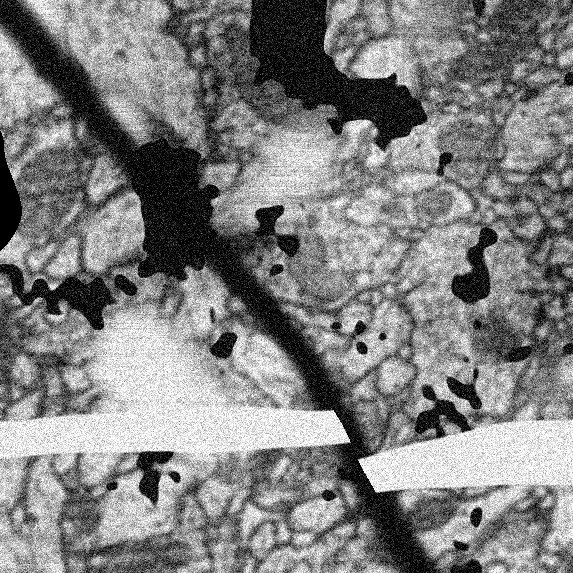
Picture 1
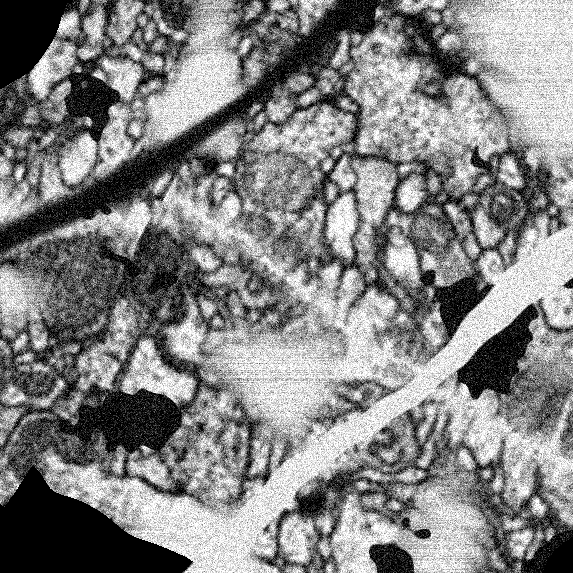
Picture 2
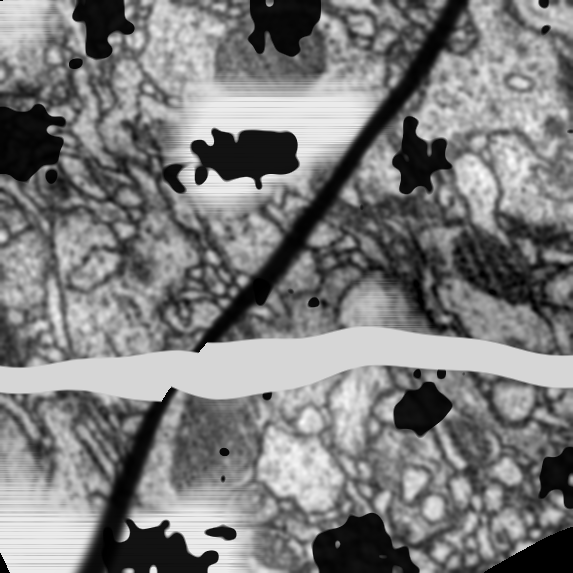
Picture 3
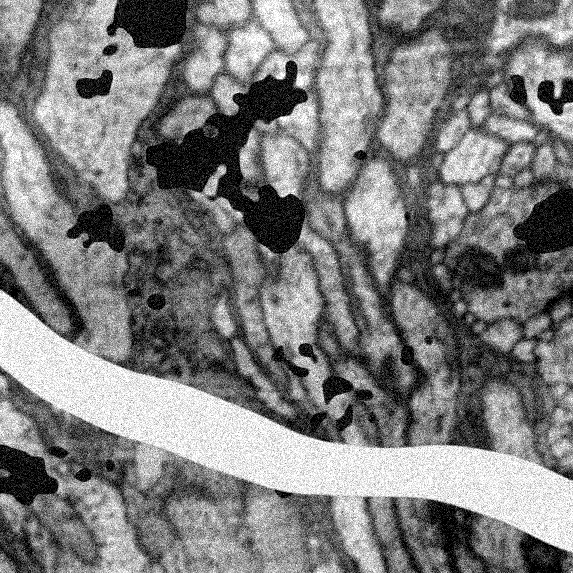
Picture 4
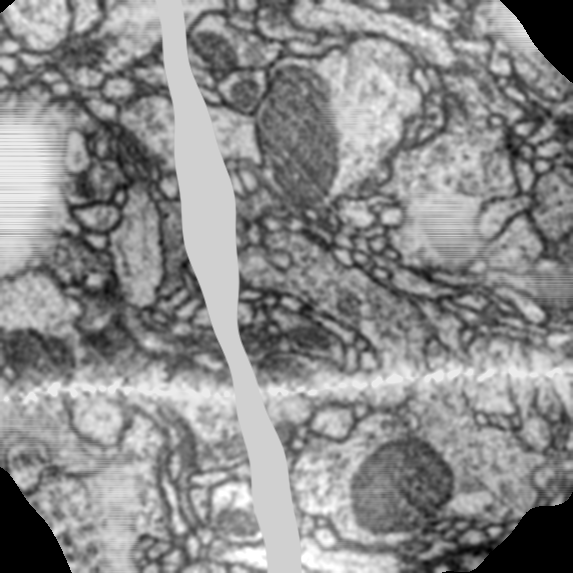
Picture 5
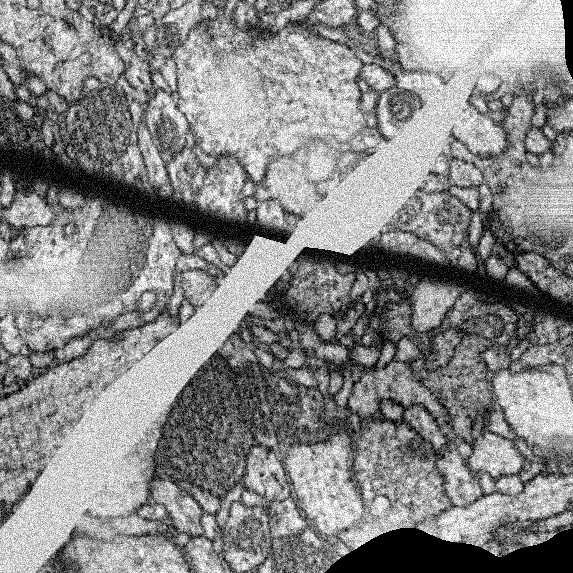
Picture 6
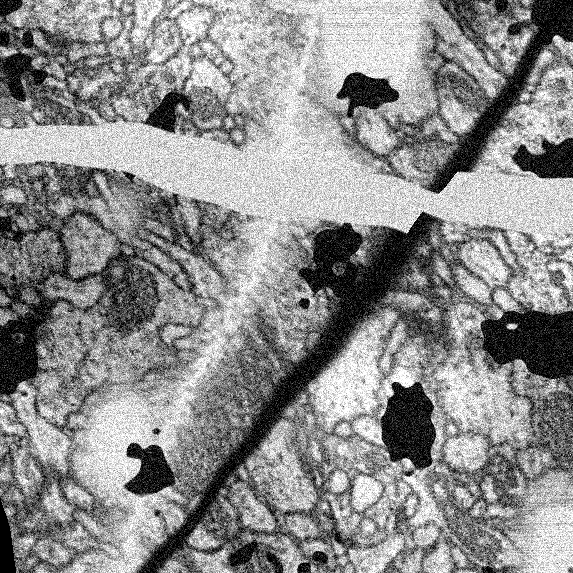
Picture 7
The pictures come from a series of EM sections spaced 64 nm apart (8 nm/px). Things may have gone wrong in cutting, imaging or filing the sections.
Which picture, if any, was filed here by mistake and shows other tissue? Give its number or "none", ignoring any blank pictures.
4

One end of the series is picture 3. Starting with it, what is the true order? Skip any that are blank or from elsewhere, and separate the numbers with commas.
3, 5, 7, 1, 6, 2

